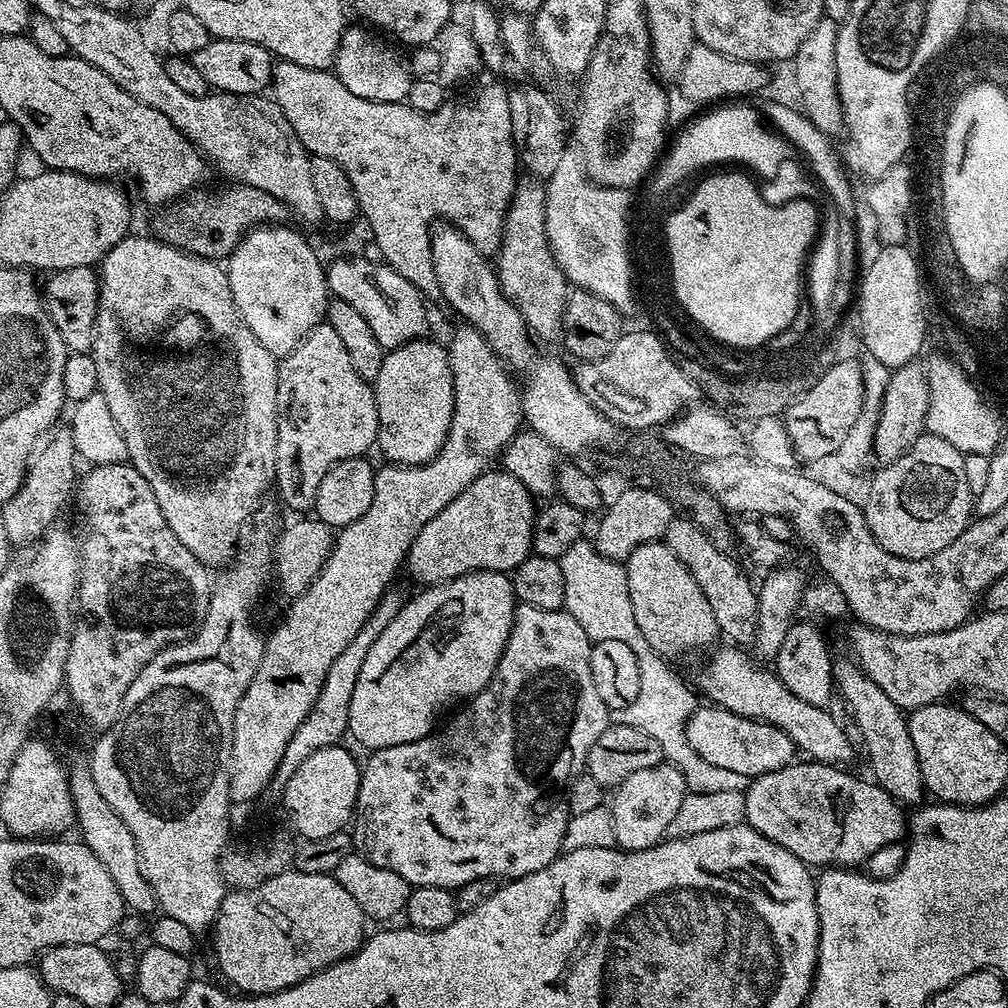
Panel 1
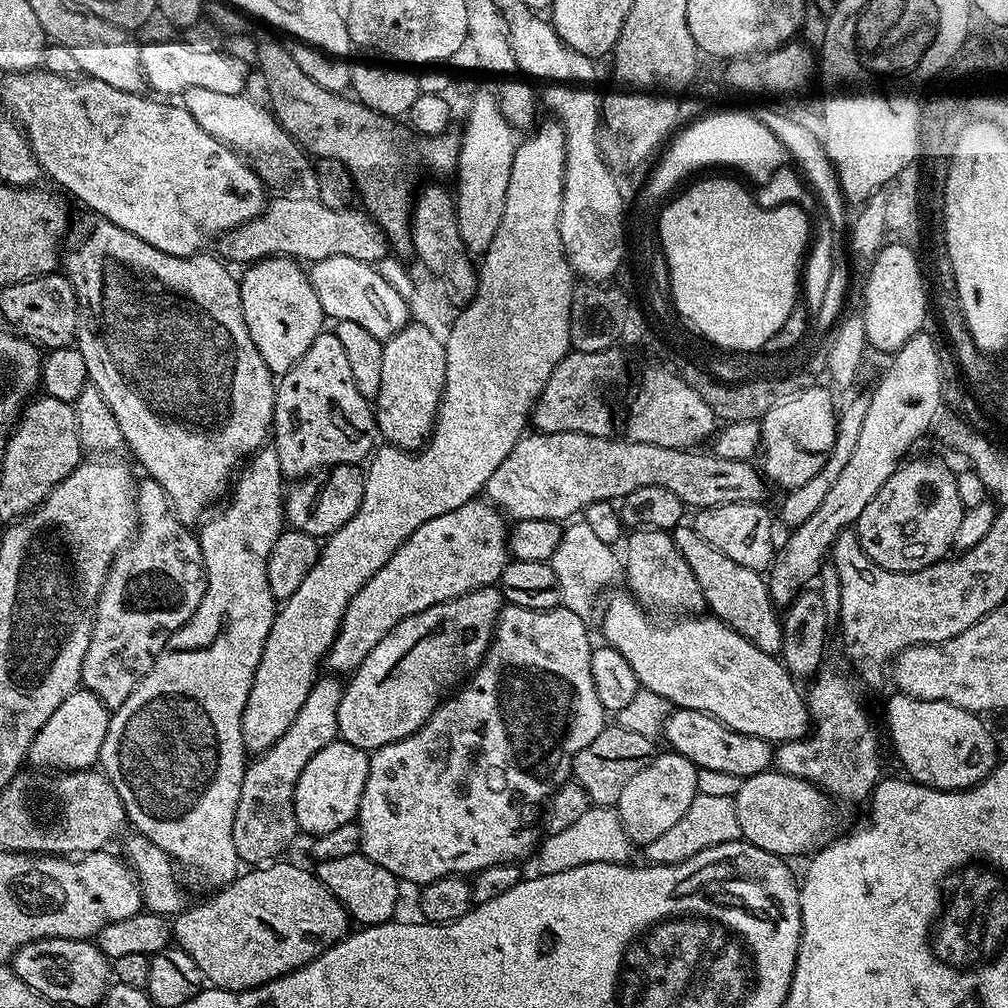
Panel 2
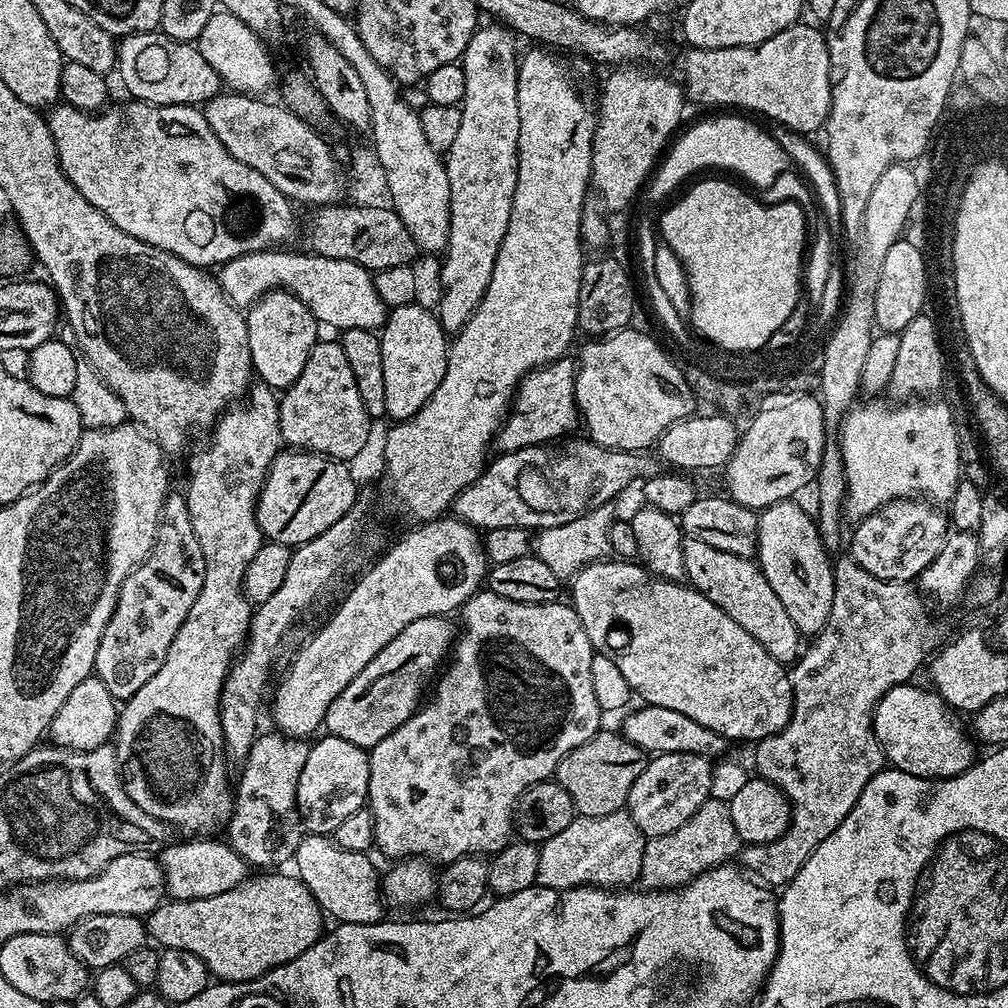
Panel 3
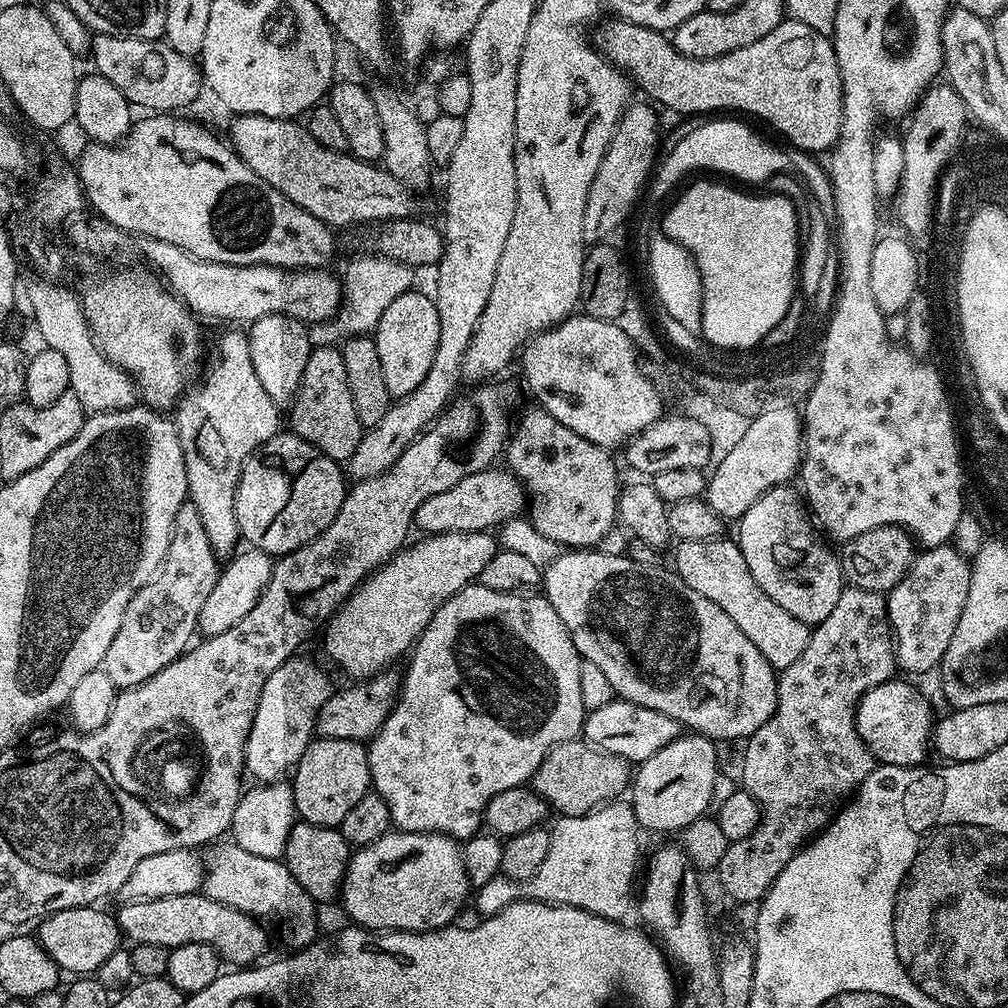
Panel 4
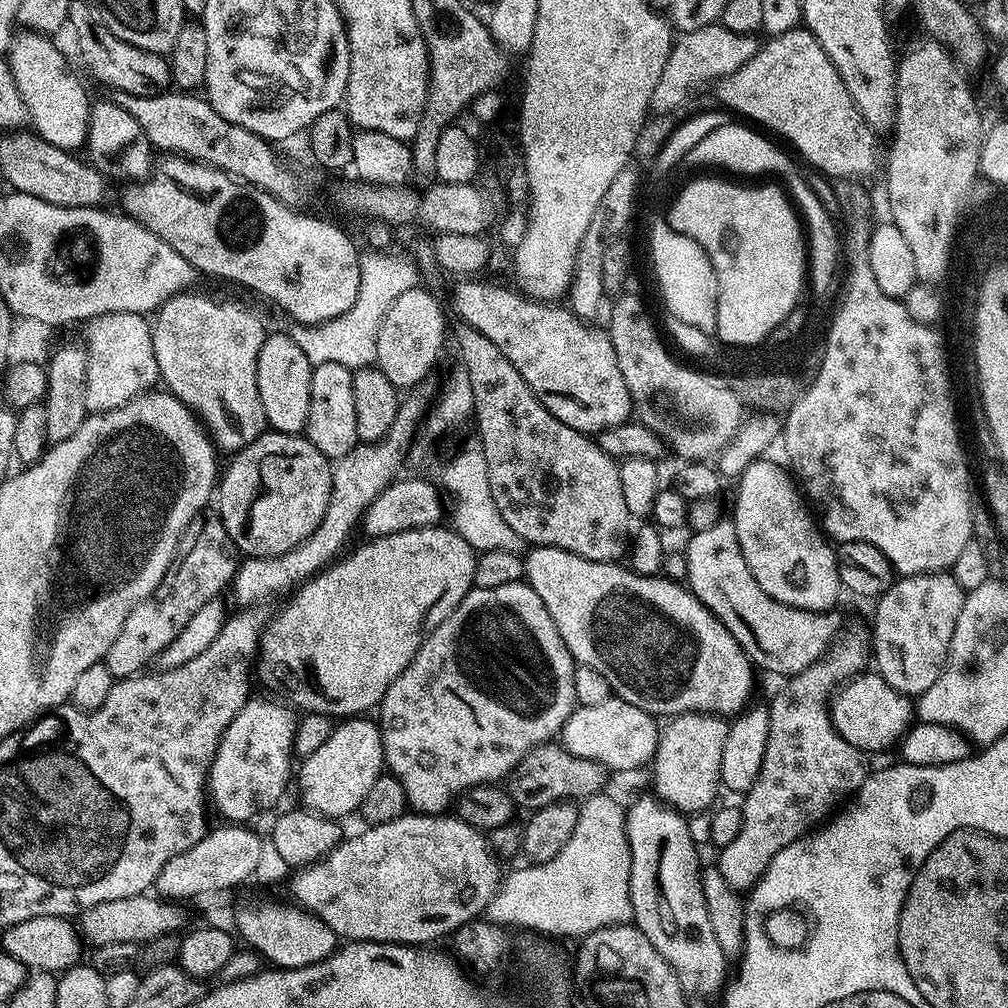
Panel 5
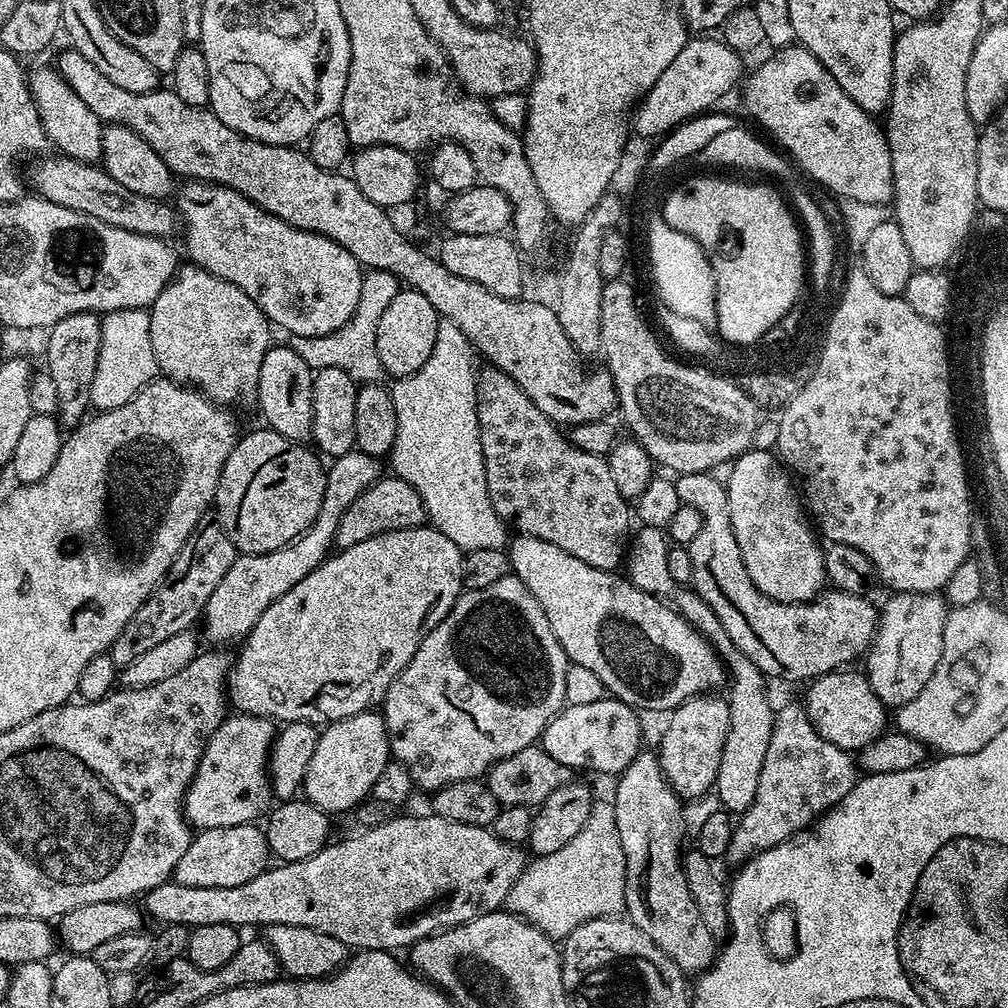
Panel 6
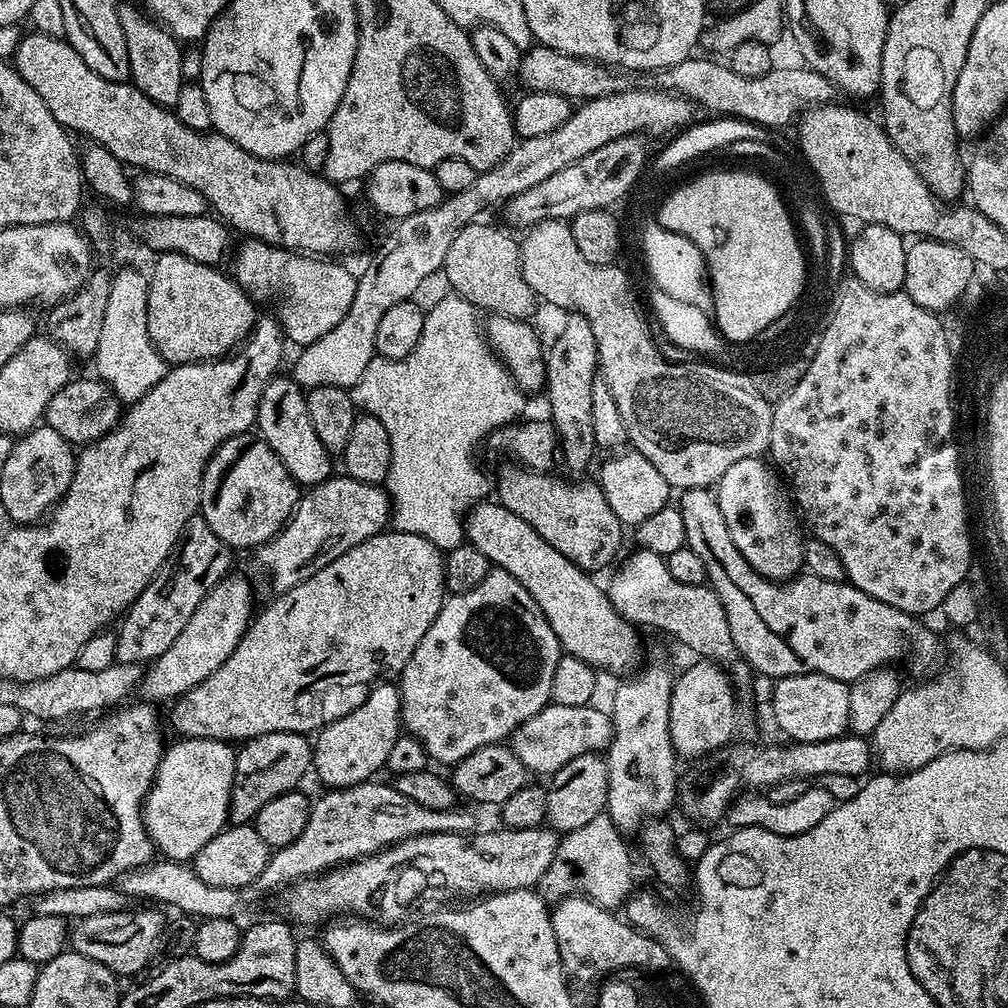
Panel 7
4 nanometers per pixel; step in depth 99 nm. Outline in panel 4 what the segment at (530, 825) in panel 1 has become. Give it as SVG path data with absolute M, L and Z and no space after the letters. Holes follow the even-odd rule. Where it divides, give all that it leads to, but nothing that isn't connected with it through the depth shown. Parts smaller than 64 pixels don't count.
M479 582L468 584L461 592L444 601L444 605L436 611L432 621L424 627L420 639L411 649L411 656L412 661L404 672L404 680L402 676L399 681L398 695L388 712L388 717L367 745L368 765L372 775L371 787L383 798L386 806L390 806L390 818L399 831L440 832L457 842L463 842L481 831L484 807L490 802L490 798L494 798L494 794L502 794L502 790L527 785L538 766L542 766L542 758L546 758L546 754L550 754L554 746L567 740L575 740L581 735L586 715L579 677L582 657L574 646L562 618L558 618L558 610L554 610L547 596L499 592L490 590Z

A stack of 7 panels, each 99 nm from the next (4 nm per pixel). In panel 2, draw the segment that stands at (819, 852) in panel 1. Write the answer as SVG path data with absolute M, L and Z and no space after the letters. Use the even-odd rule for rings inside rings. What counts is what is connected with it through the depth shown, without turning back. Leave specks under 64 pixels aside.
M769 770L743 777L735 801L741 837L775 856L812 854L833 839L837 805L815 784L785 772Z

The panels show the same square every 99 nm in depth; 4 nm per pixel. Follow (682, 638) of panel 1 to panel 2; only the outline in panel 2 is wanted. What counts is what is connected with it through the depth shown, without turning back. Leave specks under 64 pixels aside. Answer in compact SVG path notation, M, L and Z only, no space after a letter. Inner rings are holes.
M642 528L635 529L627 537L628 546L624 551L624 580L628 582L627 589L636 597L641 605L650 612L672 612L668 614L697 615L705 609L704 595L694 572L690 570L686 560L682 558L672 535L665 529Z

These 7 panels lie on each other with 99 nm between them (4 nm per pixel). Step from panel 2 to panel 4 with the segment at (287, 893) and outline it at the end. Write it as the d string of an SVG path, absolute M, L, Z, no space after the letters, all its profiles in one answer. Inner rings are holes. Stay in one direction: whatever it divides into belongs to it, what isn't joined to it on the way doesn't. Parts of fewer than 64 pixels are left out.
M200 892L174 894L170 898L134 900L127 905L128 925L122 928L125 941L132 944L154 942L154 946L166 946L169 950L186 946L186 942L202 942L214 946L225 961L232 966L252 966L264 952L264 932L261 921L234 910L225 904L214 902Z

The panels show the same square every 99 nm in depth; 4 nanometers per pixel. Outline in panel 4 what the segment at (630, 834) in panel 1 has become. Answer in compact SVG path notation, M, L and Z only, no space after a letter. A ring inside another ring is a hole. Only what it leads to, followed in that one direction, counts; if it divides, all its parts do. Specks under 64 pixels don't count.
M681 734L674 742L662 746L662 750L658 750L658 754L642 761L635 769L634 779L630 784L630 803L641 829L648 831L649 828L652 832L677 831L676 833L679 833L709 811L711 795L714 794L715 778L718 773L716 748L717 745L706 736Z

